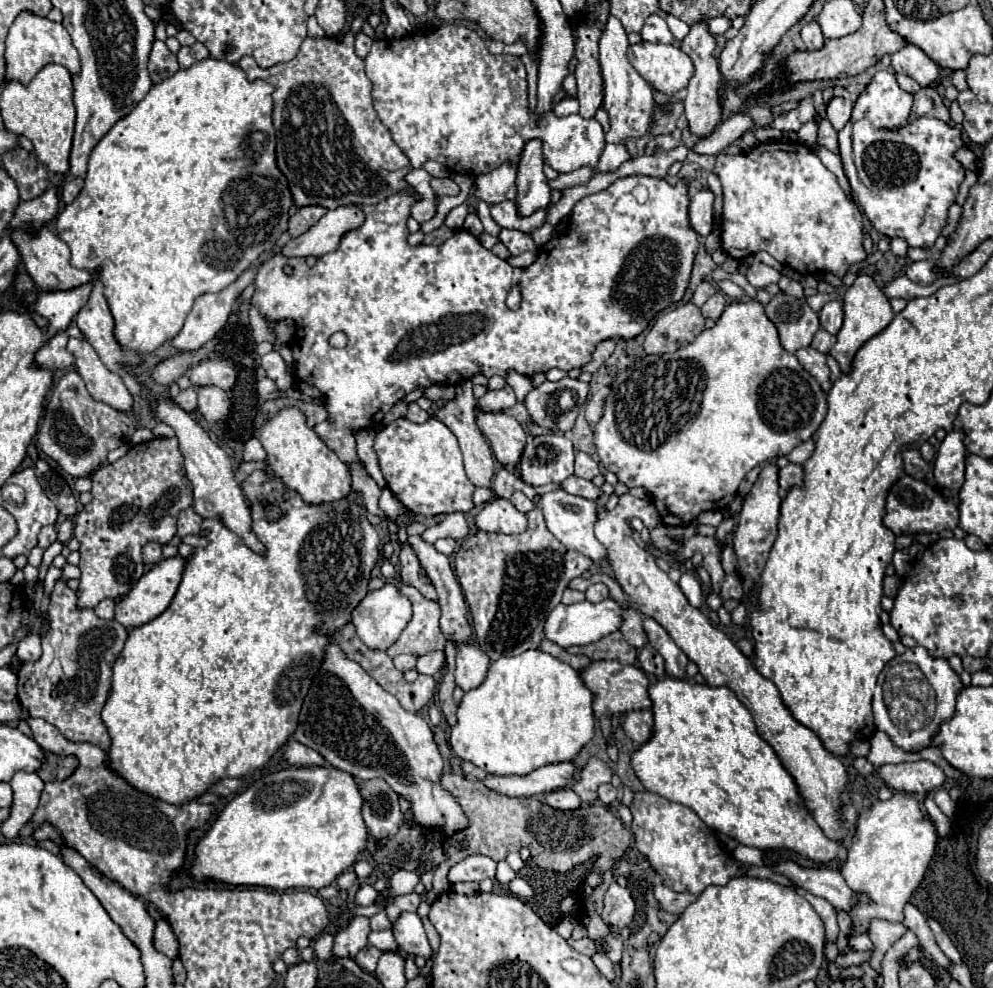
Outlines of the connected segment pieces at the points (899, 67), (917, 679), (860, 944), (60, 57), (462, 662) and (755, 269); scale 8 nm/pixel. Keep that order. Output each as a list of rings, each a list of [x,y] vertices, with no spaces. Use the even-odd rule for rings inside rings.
[[[906,44],[902,50],[894,52],[892,56],[892,68],[896,74],[906,74],[914,78],[920,86],[930,86],[938,80],[938,64],[930,60],[918,46]]]
[[[922,646],[906,650],[904,654],[888,662],[878,676],[878,684],[874,688],[874,698],[872,698],[876,728],[886,732],[896,748],[904,752],[918,752],[930,744],[930,738],[936,734],[940,722],[948,720],[954,714],[956,696],[960,690],[962,690],[960,676],[950,668],[946,658],[934,658],[928,654],[928,650],[922,650]]]
[[[860,934],[850,936],[848,939],[848,946],[856,951],[866,951],[873,948],[873,943],[871,942],[868,934]]]
[[[22,12],[14,20],[10,34],[6,38],[6,80],[28,84],[48,64],[60,64],[60,66],[66,66],[70,74],[78,74],[80,58],[78,58],[78,52],[74,50],[70,34],[64,30],[62,24]]]
[[[476,642],[458,644],[456,654],[456,684],[466,692],[482,684],[486,670],[490,666],[490,656]]]
[[[752,264],[746,270],[746,278],[748,278],[748,282],[754,288],[766,288],[772,282],[780,280],[780,272],[774,270],[774,268],[770,268],[770,266],[766,266],[766,264]]]

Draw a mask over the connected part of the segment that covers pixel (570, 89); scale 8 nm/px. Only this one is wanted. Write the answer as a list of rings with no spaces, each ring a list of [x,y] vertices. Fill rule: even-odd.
[[[574,57],[569,63],[569,73],[563,81],[562,88],[572,98],[577,98],[577,86],[576,79],[574,76],[575,67],[577,65],[577,60]]]

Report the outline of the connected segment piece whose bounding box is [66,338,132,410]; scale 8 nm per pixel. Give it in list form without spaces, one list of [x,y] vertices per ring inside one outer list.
[[[70,338],[66,350],[74,354],[76,370],[86,382],[86,388],[94,400],[104,402],[116,410],[132,408],[132,394],[128,392],[122,378],[102,364],[96,350],[86,340]]]

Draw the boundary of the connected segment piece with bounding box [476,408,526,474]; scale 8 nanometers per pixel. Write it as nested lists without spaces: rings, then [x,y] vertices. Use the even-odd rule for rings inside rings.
[[[476,408],[476,422],[480,432],[490,442],[496,460],[506,468],[510,468],[514,474],[518,474],[516,462],[520,460],[522,448],[526,444],[526,432],[520,426],[520,422],[504,412],[486,414],[484,410],[478,408]]]

